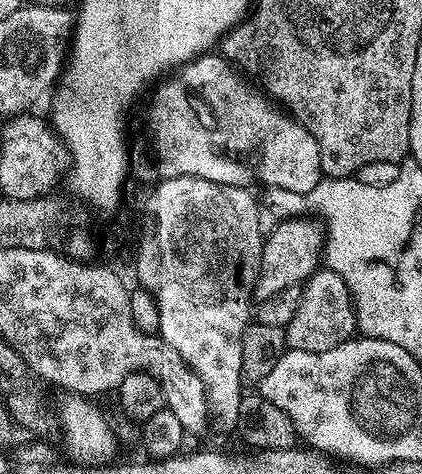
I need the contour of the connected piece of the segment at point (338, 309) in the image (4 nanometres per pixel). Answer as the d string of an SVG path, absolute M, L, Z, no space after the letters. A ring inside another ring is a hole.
M320 267L303 284L301 306L297 306L297 314L293 314L293 322L287 324L285 331L288 349L306 352L333 350L333 346L341 346L341 342L356 335L355 303L351 300L349 286L345 286L334 270Z

